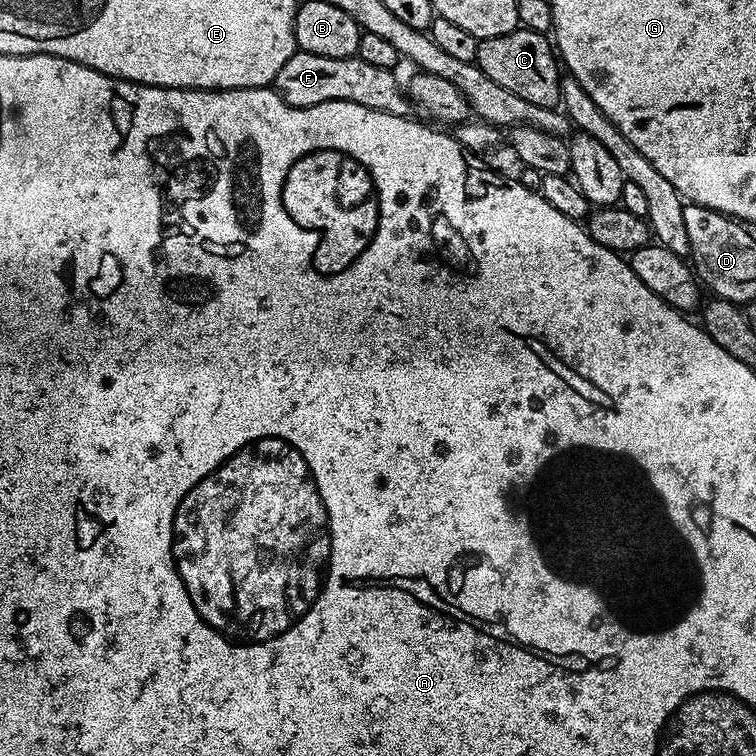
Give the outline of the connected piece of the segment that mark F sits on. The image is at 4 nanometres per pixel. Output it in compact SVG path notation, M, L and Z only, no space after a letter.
M297 50L279 70L274 86L283 100L295 108L309 108L324 101L348 101L367 109L408 116L412 110L411 101L394 75L391 69L373 66L357 56L350 59L324 58Z

